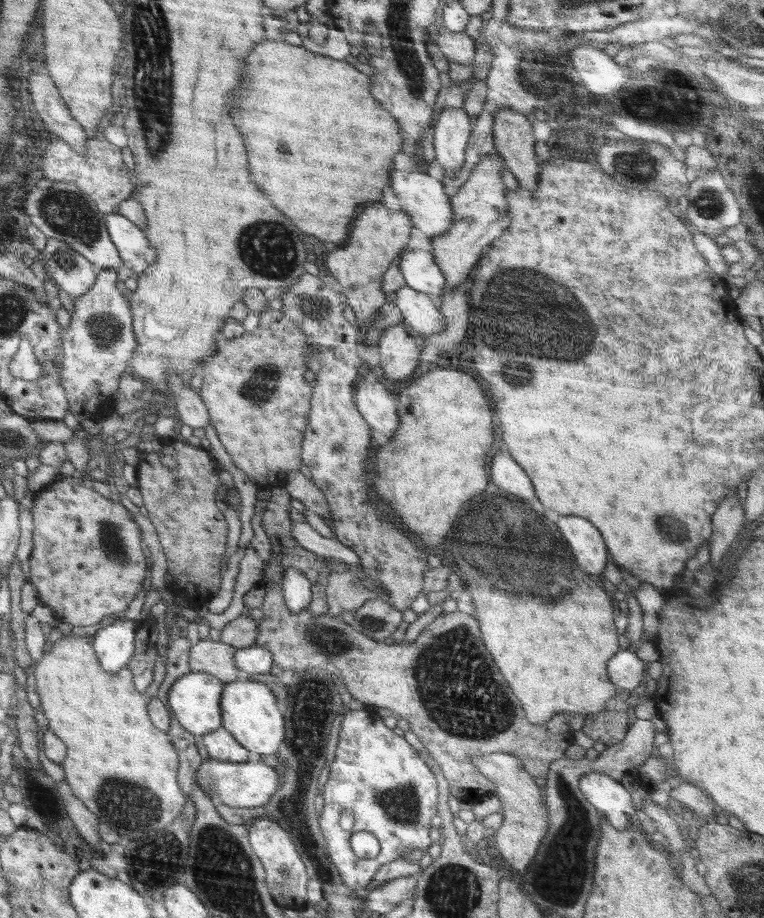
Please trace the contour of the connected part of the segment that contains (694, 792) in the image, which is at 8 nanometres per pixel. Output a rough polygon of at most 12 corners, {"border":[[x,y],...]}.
{"border":[[694,783],[669,796],[691,810],[697,822],[714,820],[714,802]]}

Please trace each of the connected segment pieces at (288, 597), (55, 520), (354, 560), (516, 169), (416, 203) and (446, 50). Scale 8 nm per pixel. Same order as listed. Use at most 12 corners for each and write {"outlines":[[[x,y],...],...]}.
{"outlines":[[[285,568],[280,587],[292,614],[308,608],[312,583],[300,569]],[[58,478],[31,576],[58,622],[106,623],[150,575],[136,522]],[[294,522],[292,539],[322,557],[348,564],[361,575],[358,555],[337,538],[321,536],[305,522]],[[512,109],[493,118],[493,145],[520,187],[540,163],[533,123]],[[392,170],[390,186],[429,238],[453,225],[450,196],[428,172]],[[440,28],[435,43],[448,61],[469,67],[476,43]]]}

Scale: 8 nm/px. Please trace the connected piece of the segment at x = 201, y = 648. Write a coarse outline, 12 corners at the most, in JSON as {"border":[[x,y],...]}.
{"border":[[210,638],[191,645],[189,667],[236,681],[236,647]]}

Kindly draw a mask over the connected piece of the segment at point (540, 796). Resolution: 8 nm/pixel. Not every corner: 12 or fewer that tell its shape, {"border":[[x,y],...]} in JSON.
{"border":[[513,753],[474,755],[495,786],[496,850],[524,872],[548,830],[544,789]]}

